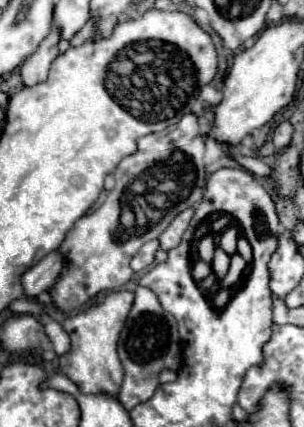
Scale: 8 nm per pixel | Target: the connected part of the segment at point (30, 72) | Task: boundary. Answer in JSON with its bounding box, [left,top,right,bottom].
[20,29,58,87]

